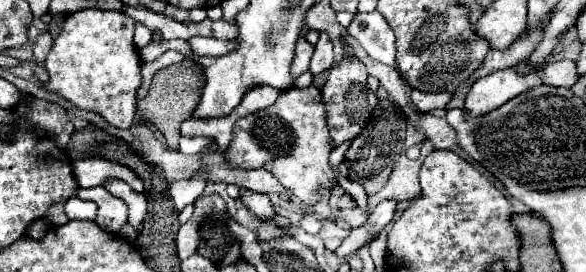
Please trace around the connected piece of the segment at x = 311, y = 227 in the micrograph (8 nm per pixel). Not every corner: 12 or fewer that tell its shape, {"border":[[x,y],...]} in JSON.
{"border":[[306,215],[299,226],[313,235],[320,231],[323,220]]}

